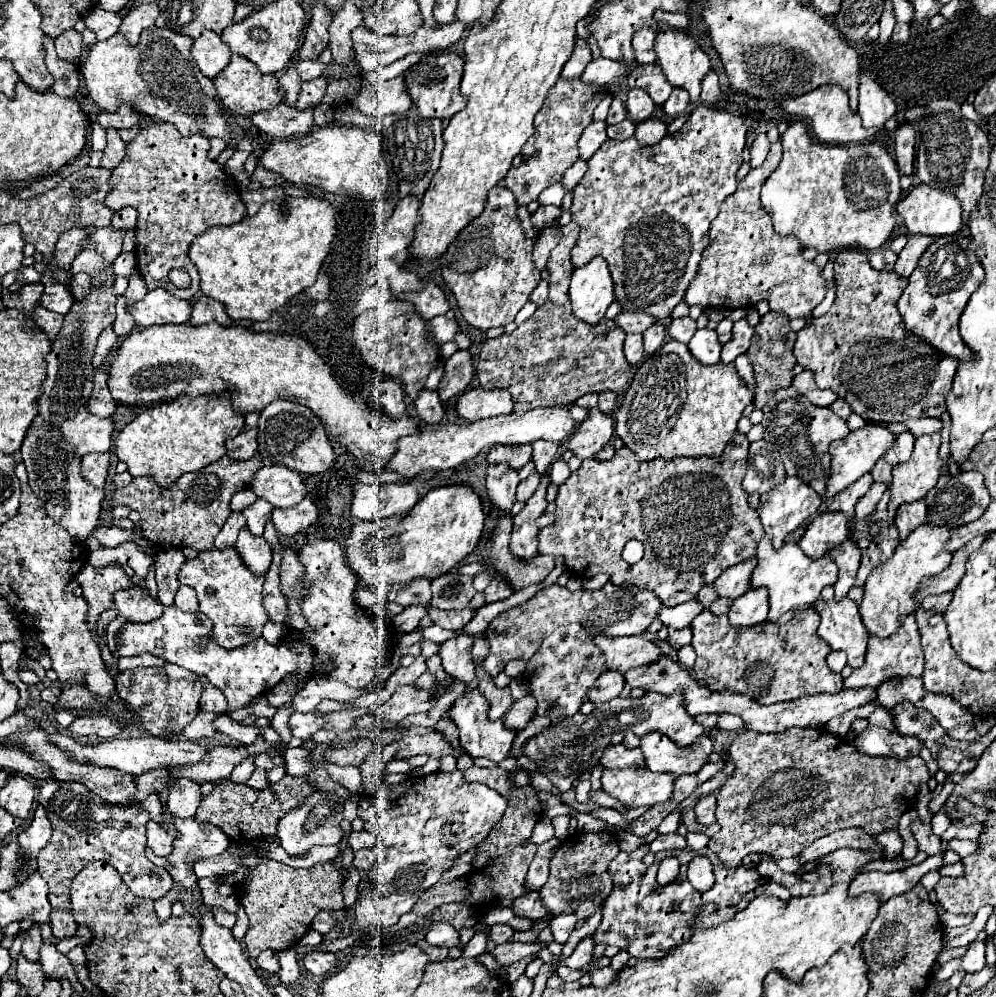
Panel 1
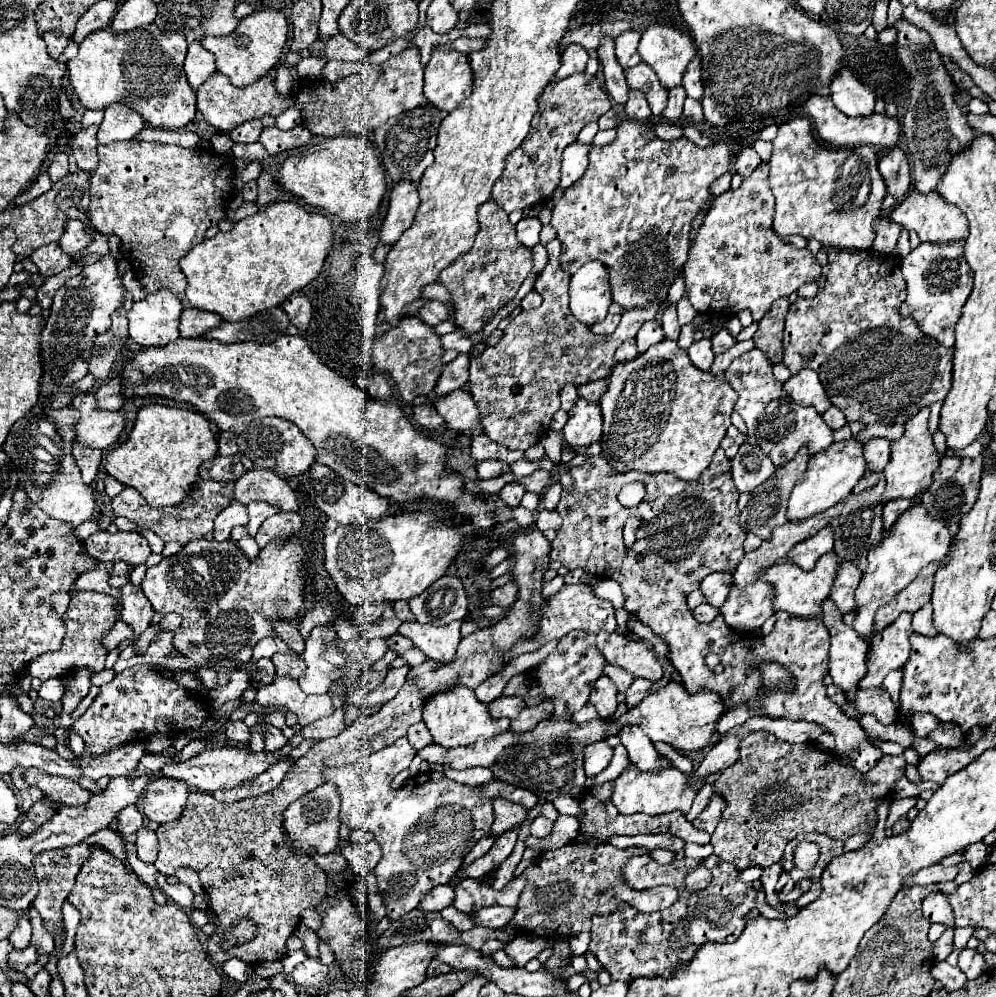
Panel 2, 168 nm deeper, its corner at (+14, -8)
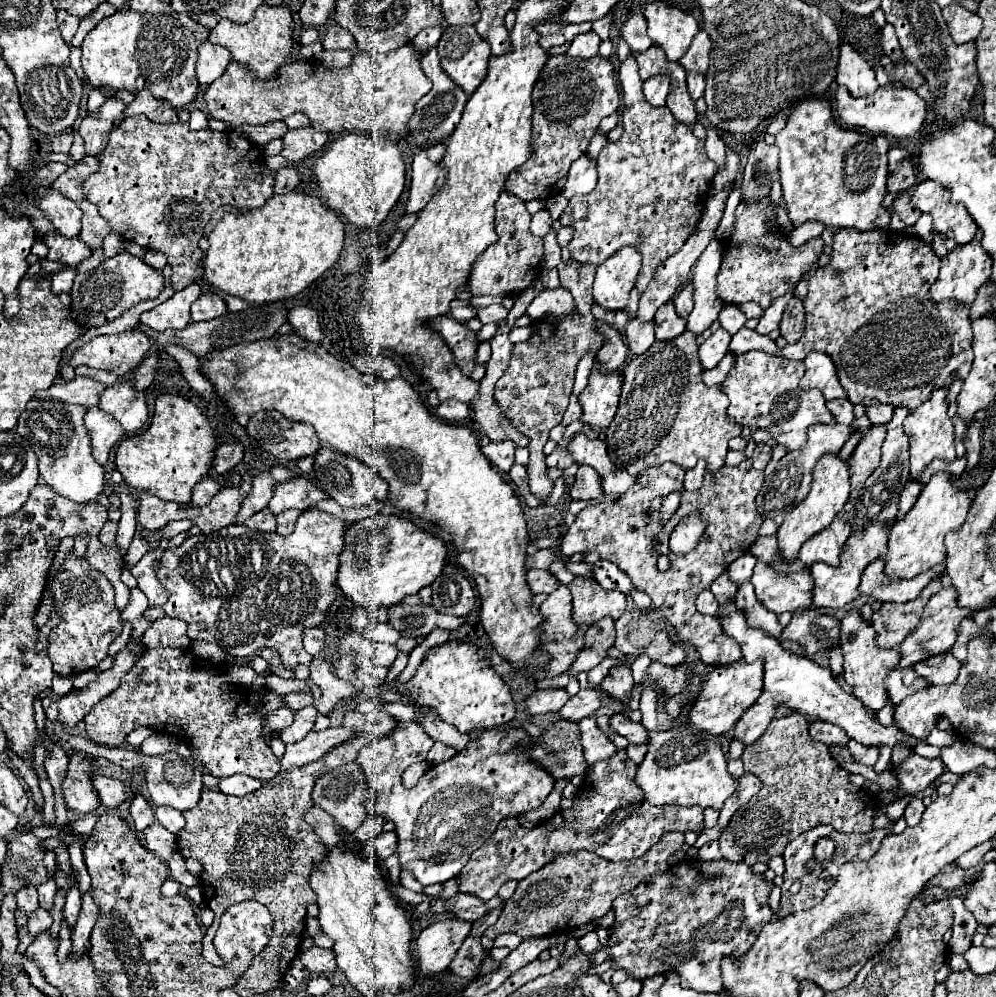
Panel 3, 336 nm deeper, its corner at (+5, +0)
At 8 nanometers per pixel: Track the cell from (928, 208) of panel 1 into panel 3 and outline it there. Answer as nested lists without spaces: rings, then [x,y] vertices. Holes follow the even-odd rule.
[[[930,179],[916,185],[912,193],[912,205],[922,213],[930,213],[934,219],[934,231],[956,241],[956,245],[966,245],[974,239],[978,225],[970,219],[970,213],[958,203],[950,203],[950,191],[942,183]]]

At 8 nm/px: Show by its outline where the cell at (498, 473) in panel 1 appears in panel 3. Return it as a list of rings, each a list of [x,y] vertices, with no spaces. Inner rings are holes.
[[[506,439],[506,441],[498,441],[498,443],[488,443],[482,447],[482,453],[492,461],[492,465],[496,465],[500,471],[510,471],[510,467],[514,465],[514,449],[516,445]]]

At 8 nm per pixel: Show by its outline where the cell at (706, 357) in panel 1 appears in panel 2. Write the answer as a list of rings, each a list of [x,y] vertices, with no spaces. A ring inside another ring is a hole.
[[[709,339],[693,341],[693,345],[687,349],[687,353],[689,353],[689,359],[695,367],[699,367],[701,371],[709,371],[711,363],[713,363],[713,357],[715,357],[715,353],[711,351],[711,341]]]

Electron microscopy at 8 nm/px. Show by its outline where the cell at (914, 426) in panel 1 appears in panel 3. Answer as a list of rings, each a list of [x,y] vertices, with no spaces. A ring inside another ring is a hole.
[[[876,405],[876,407],[866,407],[866,415],[874,425],[886,425],[892,419],[894,409],[890,405]]]

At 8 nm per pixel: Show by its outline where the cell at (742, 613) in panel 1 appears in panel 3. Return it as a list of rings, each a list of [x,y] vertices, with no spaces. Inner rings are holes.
[[[756,563],[750,583],[756,589],[756,597],[768,611],[776,615],[784,611],[812,609],[812,589],[814,581],[810,579],[808,567],[800,573],[780,575],[766,563]]]

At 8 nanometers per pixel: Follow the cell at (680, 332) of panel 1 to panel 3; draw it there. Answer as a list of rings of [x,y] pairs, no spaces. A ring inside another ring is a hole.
[[[688,281],[688,283],[686,283],[686,287],[682,287],[682,289],[678,291],[678,295],[674,295],[676,311],[678,311],[678,315],[680,315],[680,317],[684,317],[684,319],[690,315],[692,307],[694,307],[692,293],[694,293],[694,285],[692,285],[692,281]]]

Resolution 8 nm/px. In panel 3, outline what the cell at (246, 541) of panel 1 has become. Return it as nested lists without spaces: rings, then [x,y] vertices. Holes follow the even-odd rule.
[[[264,507],[262,511],[254,513],[254,515],[246,521],[246,527],[256,529],[256,531],[276,531],[276,517],[270,515],[270,509],[268,509],[268,507]]]

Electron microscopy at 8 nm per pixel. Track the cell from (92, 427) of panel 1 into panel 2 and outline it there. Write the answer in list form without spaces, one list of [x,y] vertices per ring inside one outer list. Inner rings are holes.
[[[91,393],[77,395],[73,399],[73,407],[81,413],[79,421],[75,423],[73,443],[93,447],[93,449],[107,449],[119,439],[125,427],[123,417],[119,413],[97,411],[95,399],[91,397]]]

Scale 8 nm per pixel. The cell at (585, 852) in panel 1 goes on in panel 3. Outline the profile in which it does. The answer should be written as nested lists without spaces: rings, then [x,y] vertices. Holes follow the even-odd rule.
[[[668,831],[660,841],[638,859],[630,861],[606,861],[590,851],[574,851],[558,855],[552,863],[544,865],[540,871],[528,875],[518,883],[514,895],[506,901],[506,907],[500,919],[484,931],[484,937],[494,941],[502,933],[516,933],[524,939],[530,937],[548,937],[558,933],[568,933],[580,925],[598,921],[610,907],[612,901],[632,891],[648,875],[662,875],[668,869],[668,857],[684,845],[684,833]]]

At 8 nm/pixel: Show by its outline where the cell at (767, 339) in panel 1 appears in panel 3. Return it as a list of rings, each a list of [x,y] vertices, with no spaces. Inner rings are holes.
[[[792,299],[784,311],[784,317],[780,321],[780,331],[782,337],[788,343],[796,343],[802,337],[802,331],[806,327],[806,317],[804,317],[804,305],[800,299]]]

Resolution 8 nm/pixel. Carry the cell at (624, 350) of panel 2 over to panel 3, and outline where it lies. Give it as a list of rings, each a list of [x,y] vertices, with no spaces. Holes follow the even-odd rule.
[[[634,317],[624,329],[626,345],[634,355],[642,355],[654,343],[654,321],[642,321]]]

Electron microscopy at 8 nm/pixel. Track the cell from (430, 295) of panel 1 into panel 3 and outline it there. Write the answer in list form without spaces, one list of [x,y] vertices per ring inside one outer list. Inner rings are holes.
[[[454,299],[450,303],[450,313],[448,313],[452,319],[456,321],[468,321],[468,319],[474,319],[478,317],[478,309],[474,309],[468,301],[460,301],[460,299]]]

